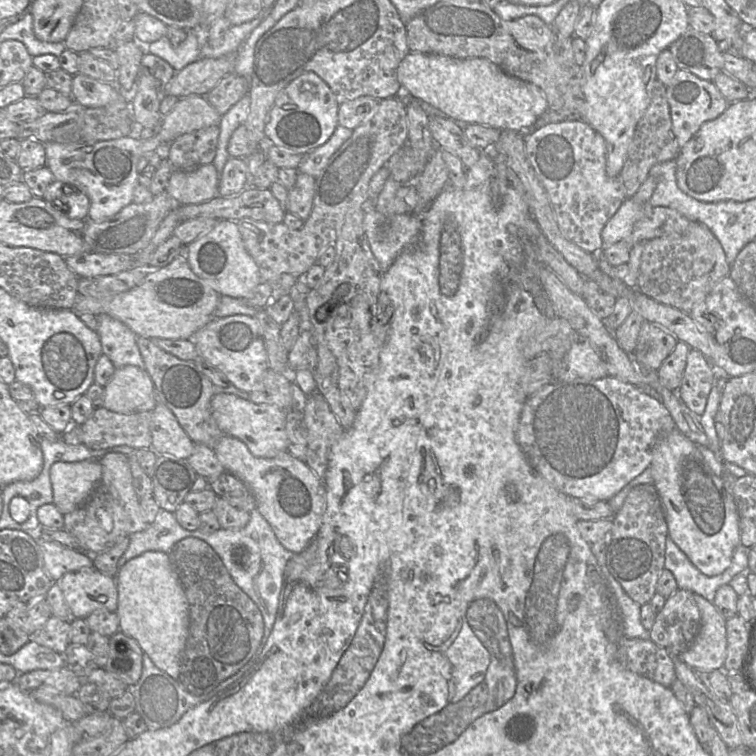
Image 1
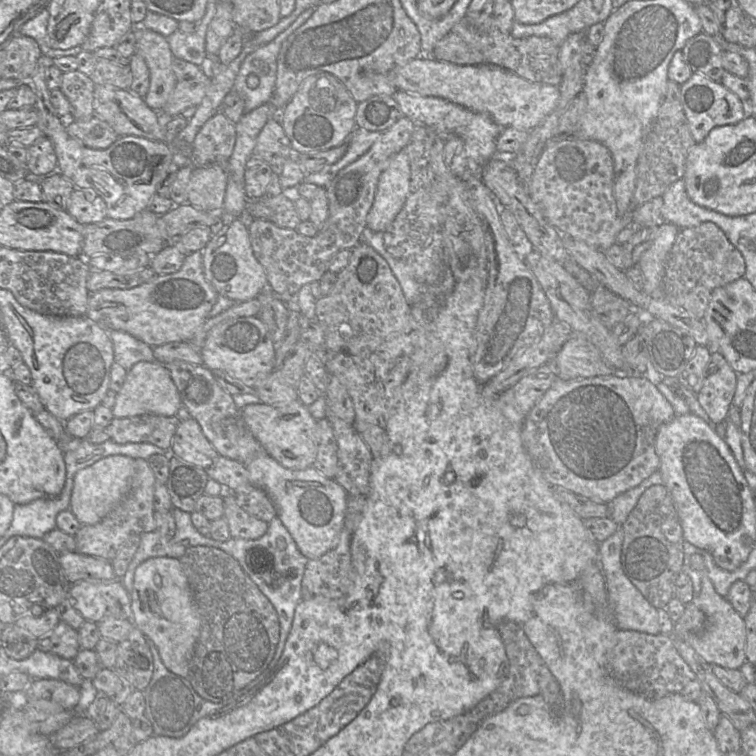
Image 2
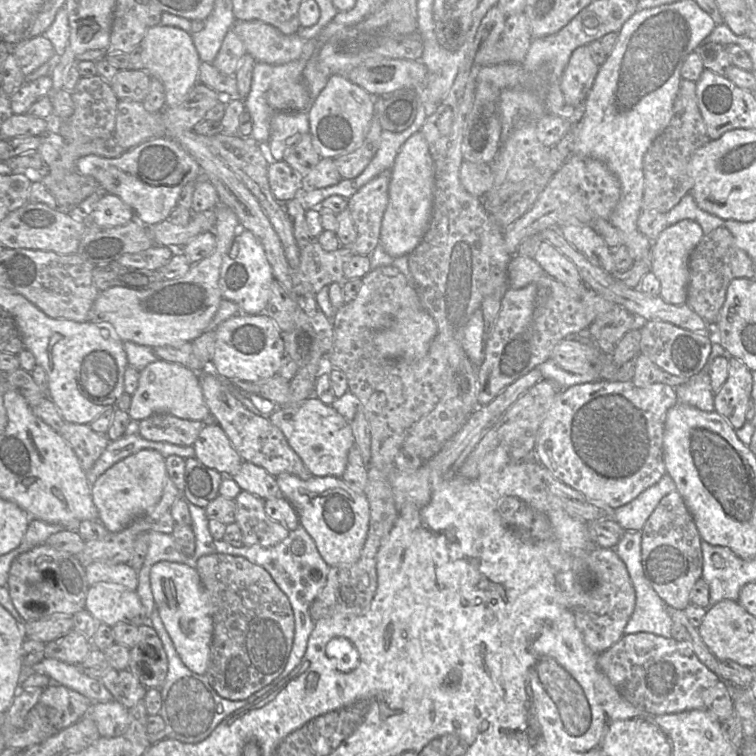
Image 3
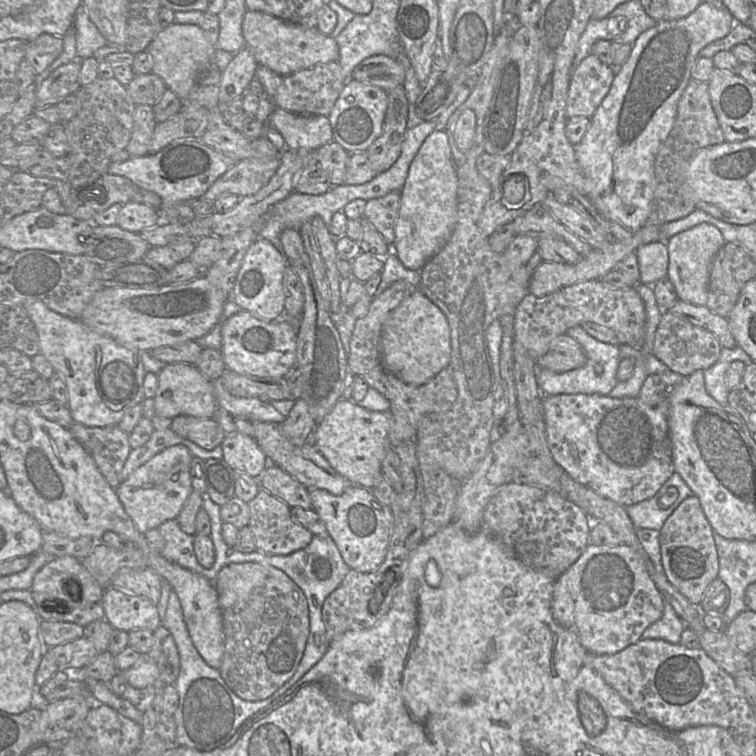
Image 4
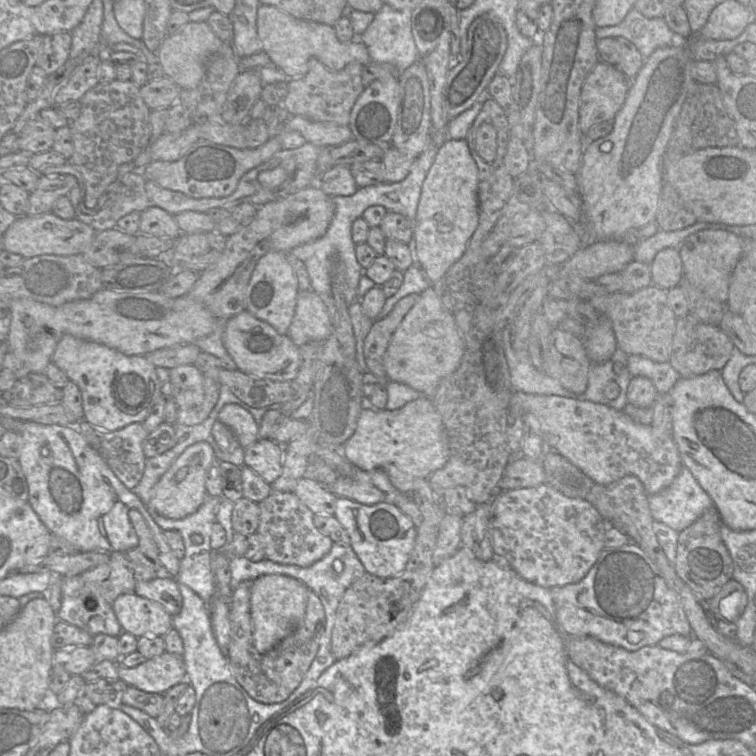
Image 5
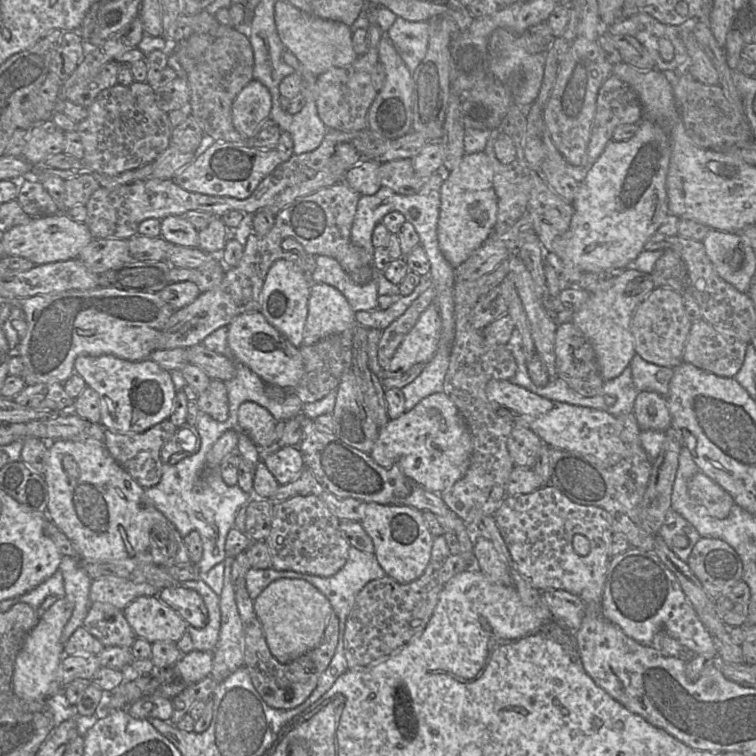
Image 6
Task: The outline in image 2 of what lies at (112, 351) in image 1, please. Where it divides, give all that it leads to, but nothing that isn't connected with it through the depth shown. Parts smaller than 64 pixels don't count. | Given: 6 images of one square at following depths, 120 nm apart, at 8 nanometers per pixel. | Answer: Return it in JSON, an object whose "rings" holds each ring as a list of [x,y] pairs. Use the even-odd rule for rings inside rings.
{"rings":[[[108,330],[113,343],[114,360],[129,370],[138,362],[155,360],[153,347],[134,336],[119,330]]]}

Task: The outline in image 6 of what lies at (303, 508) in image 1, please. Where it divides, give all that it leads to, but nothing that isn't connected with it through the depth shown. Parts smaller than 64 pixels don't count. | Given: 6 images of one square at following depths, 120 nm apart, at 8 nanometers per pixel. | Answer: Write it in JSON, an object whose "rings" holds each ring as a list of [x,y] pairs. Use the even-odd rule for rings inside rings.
{"rings":[[[364,503],[363,517],[359,523],[372,539],[373,554],[386,576],[407,584],[424,573],[431,562],[434,536],[424,521],[422,511],[405,505]]]}

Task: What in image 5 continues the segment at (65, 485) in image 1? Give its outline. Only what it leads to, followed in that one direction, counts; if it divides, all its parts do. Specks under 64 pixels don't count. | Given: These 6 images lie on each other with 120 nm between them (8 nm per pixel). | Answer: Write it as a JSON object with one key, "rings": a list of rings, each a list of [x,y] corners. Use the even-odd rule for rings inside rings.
{"rings":[[[208,442],[188,446],[154,486],[154,495],[147,507],[154,514],[170,519],[181,519],[197,511],[208,495],[205,482],[209,471],[219,462]]]}

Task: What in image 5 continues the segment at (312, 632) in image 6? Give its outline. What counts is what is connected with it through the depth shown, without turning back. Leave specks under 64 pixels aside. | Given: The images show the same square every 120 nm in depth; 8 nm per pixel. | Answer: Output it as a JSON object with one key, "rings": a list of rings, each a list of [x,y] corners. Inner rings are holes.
{"rings":[[[265,575],[250,588],[253,643],[259,653],[267,653],[282,641],[305,615],[310,590],[301,581],[283,575]]]}

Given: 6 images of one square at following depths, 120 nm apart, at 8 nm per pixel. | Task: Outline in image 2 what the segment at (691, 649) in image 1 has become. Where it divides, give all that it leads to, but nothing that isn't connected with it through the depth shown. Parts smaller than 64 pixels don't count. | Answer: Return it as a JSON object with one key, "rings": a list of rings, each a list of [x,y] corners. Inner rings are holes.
{"rings":[[[698,570],[701,574],[701,590],[694,596],[693,602],[705,615],[703,628],[690,635],[689,644],[698,655],[709,664],[729,669],[739,669],[745,662],[746,633],[745,623],[725,597],[720,596],[714,589],[706,570]]]}

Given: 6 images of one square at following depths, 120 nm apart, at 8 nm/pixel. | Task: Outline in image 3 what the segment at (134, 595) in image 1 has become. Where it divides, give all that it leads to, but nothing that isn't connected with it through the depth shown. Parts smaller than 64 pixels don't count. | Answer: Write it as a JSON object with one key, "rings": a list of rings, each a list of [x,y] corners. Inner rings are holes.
{"rings":[[[174,562],[154,564],[149,575],[157,611],[184,665],[196,674],[206,673],[213,637],[213,608],[208,593],[194,568]]]}

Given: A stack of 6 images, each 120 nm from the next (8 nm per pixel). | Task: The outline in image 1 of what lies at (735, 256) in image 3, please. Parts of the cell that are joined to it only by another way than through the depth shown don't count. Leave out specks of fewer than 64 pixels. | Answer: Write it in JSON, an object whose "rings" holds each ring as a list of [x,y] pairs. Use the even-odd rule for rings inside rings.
{"rings":[[[690,223],[680,235],[643,243],[636,289],[659,303],[689,314],[719,281],[729,276],[730,270],[722,245],[711,230],[702,223]]]}

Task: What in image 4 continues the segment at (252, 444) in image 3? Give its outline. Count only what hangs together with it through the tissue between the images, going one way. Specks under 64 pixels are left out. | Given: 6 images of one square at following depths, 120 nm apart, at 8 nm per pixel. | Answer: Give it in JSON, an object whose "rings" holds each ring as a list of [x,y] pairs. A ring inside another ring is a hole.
{"rings":[[[251,421],[252,437],[265,453],[270,464],[274,464],[290,474],[307,488],[322,489],[333,495],[341,495],[352,483],[340,475],[327,459],[312,445],[294,445],[289,441],[278,423]]]}

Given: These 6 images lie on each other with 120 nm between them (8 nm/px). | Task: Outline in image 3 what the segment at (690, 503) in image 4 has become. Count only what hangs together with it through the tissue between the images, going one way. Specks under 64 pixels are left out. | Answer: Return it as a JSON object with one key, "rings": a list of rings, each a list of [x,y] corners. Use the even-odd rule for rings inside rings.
{"rings":[[[673,491],[665,495],[641,529],[641,565],[643,574],[664,603],[684,610],[690,602],[694,584],[703,571],[702,539],[682,496]]]}

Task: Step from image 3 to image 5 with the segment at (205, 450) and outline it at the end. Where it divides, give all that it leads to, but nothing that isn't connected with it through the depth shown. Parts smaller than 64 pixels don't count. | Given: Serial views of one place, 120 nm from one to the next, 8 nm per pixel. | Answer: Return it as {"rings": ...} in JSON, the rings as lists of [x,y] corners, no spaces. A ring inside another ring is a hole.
{"rings":[[[260,438],[245,448],[244,465],[251,468],[267,483],[273,484],[283,472],[284,445]]]}

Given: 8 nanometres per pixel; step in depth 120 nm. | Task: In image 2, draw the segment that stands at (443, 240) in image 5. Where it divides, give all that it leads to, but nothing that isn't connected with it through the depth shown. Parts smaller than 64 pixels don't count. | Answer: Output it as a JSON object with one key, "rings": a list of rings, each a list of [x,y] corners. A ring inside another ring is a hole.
{"rings":[[[406,150],[397,153],[380,175],[367,226],[384,232],[401,211],[410,188],[410,163]]]}

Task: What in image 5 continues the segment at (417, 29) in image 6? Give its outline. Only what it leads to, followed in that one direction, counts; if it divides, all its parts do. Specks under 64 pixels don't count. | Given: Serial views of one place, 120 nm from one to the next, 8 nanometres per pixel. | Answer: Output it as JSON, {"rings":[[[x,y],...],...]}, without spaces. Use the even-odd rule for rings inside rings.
{"rings":[[[385,3],[357,41],[366,45],[370,63],[389,63],[403,72],[418,60],[410,12],[397,10]]]}

